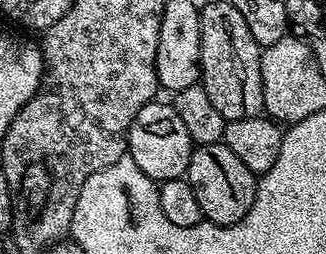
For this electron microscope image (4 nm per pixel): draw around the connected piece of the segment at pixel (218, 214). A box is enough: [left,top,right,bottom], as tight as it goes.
[186,141,258,227]

